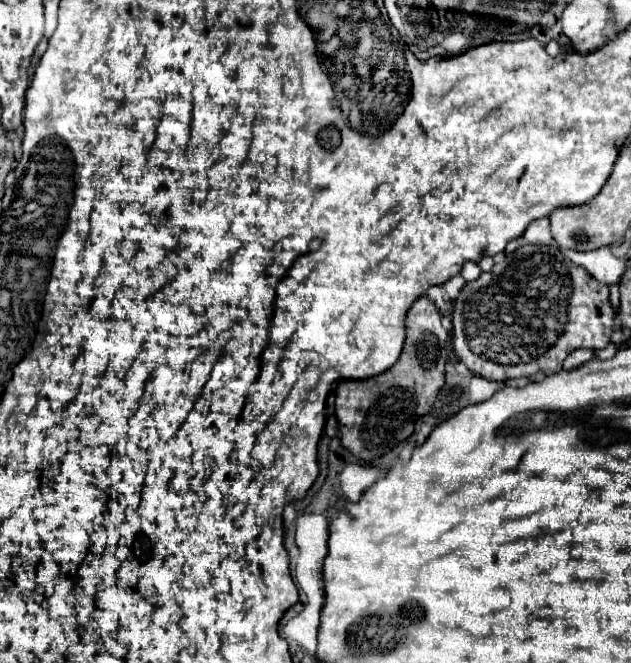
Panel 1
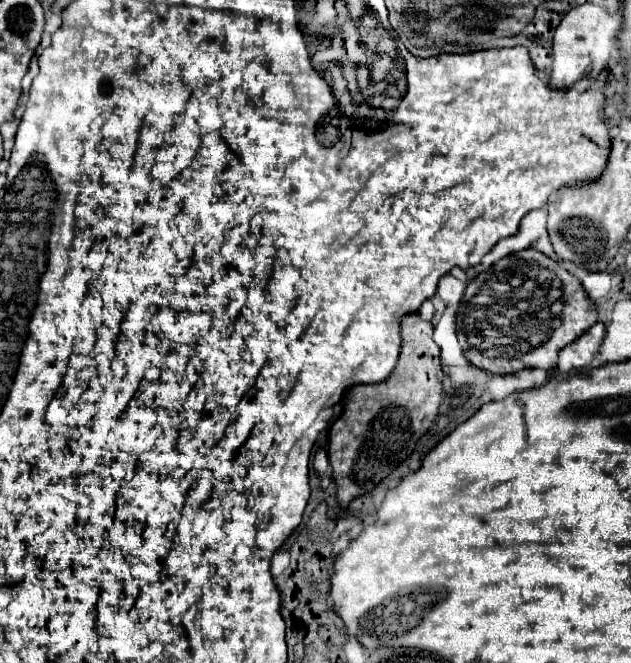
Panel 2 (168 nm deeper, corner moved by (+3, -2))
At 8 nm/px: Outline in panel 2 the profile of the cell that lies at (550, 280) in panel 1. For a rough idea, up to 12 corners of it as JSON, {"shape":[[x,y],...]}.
{"shape":[[534,248],[468,282],[456,330],[494,374],[554,370],[596,324]]}

